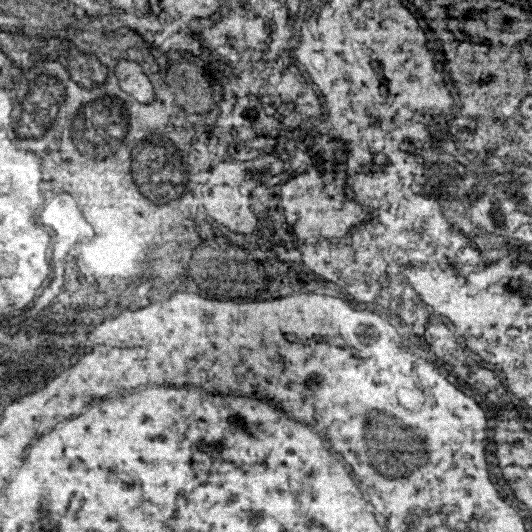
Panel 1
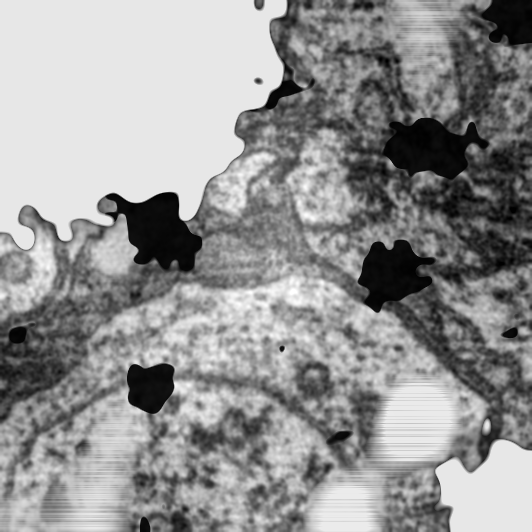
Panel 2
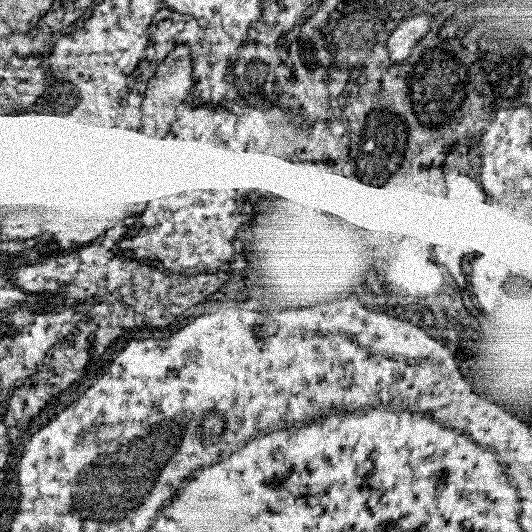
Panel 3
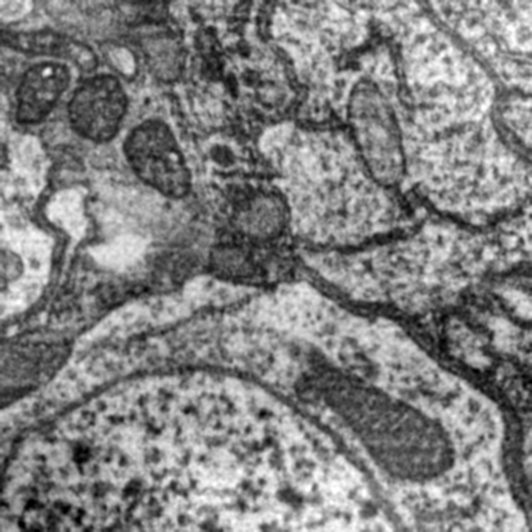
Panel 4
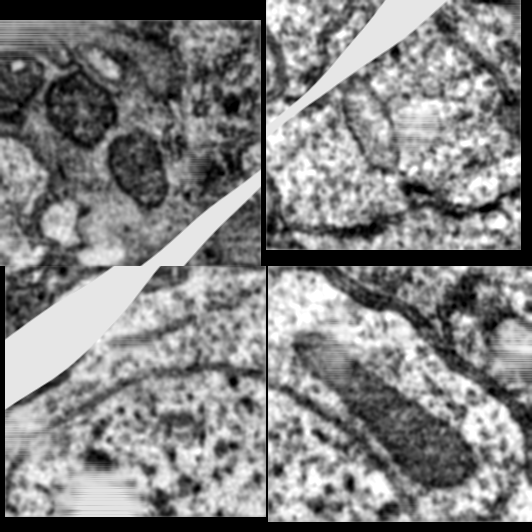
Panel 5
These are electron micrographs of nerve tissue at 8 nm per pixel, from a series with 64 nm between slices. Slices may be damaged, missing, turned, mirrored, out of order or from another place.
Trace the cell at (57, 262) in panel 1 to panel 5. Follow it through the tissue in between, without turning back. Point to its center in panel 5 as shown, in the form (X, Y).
(58, 221)

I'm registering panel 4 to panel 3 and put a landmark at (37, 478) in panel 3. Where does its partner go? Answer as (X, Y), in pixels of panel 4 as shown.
(480, 435)

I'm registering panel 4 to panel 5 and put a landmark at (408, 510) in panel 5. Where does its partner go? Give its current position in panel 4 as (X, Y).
(389, 505)

